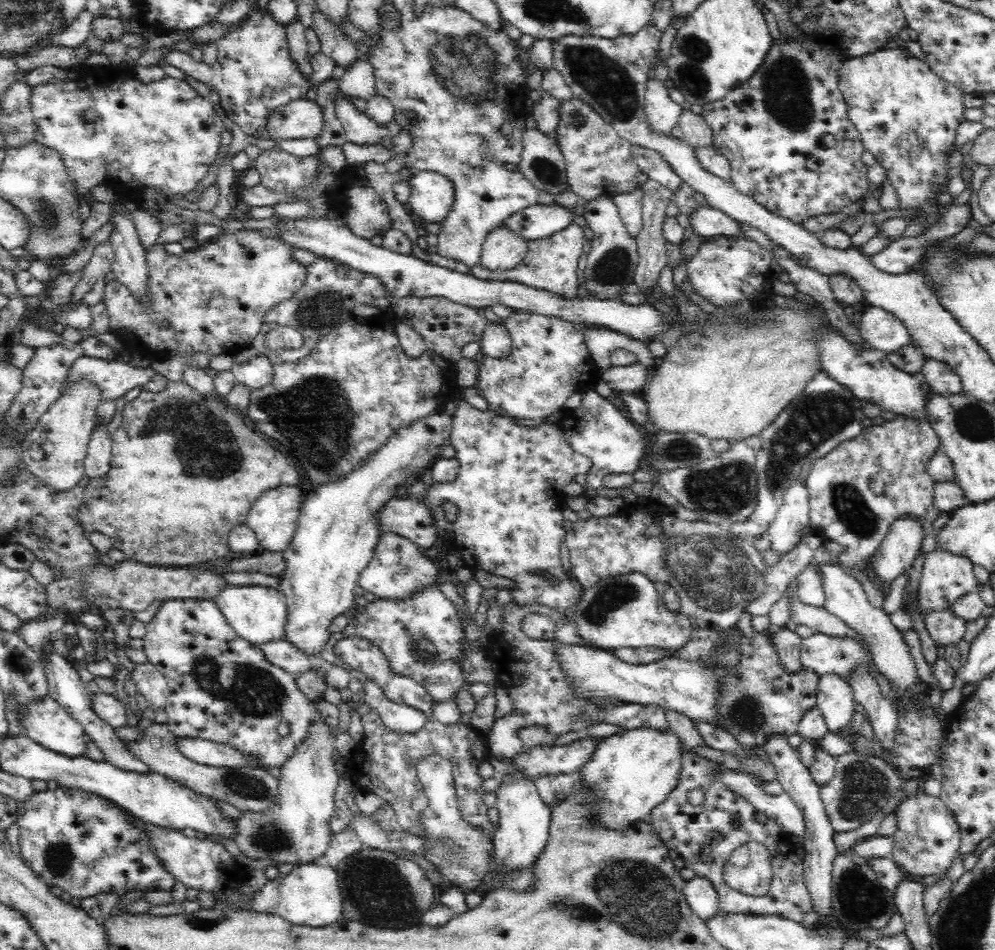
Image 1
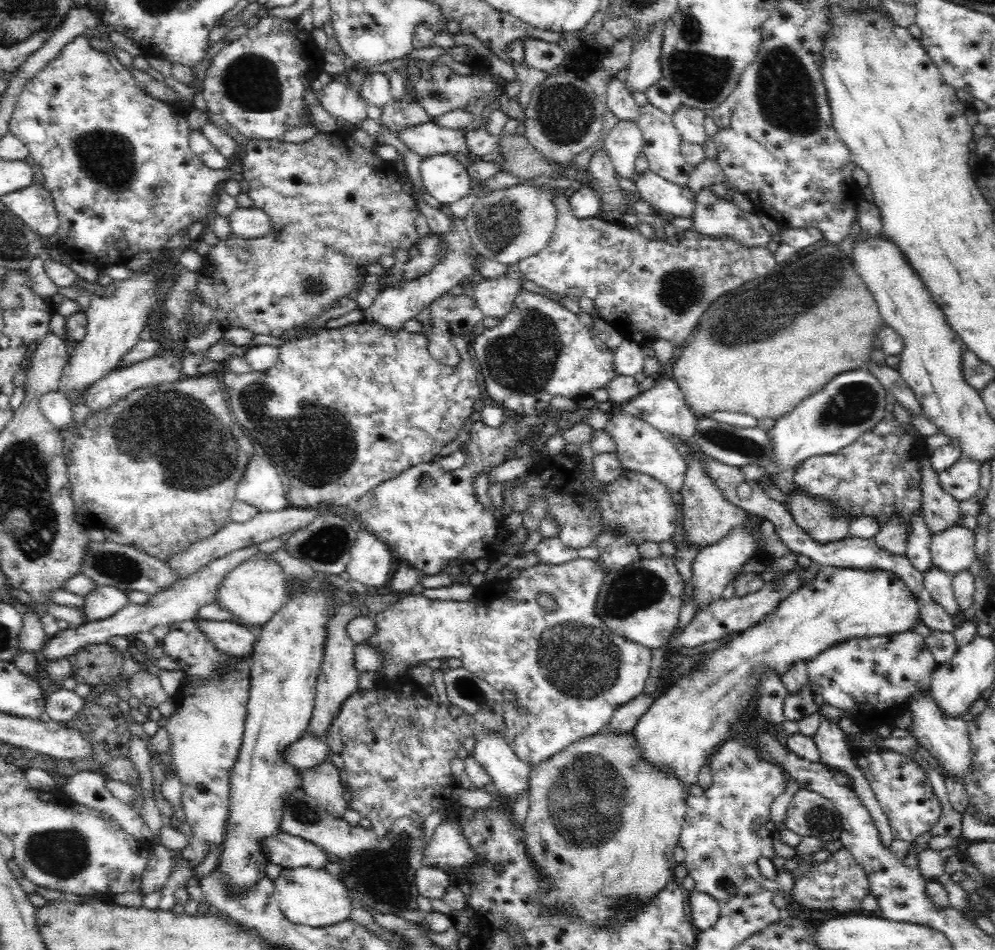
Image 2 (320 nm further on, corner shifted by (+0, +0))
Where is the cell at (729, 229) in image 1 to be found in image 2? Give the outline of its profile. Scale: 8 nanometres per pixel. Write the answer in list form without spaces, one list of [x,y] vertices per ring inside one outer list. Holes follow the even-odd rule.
[[[648,170],[636,172],[634,184],[640,198],[648,202],[654,213],[662,213],[670,219],[693,218],[697,203],[696,193],[688,186],[680,186]]]

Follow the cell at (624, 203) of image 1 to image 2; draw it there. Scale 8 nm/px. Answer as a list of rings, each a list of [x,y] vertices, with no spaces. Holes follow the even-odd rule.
[[[636,123],[616,124],[604,138],[604,148],[613,162],[615,171],[626,178],[636,180],[634,160],[644,147],[642,132]]]

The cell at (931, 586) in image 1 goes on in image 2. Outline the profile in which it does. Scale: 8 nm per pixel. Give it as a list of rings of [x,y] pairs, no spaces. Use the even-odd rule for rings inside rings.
[[[954,525],[934,534],[930,546],[934,568],[952,578],[963,571],[974,570],[977,555],[974,544],[974,531],[964,526]]]

